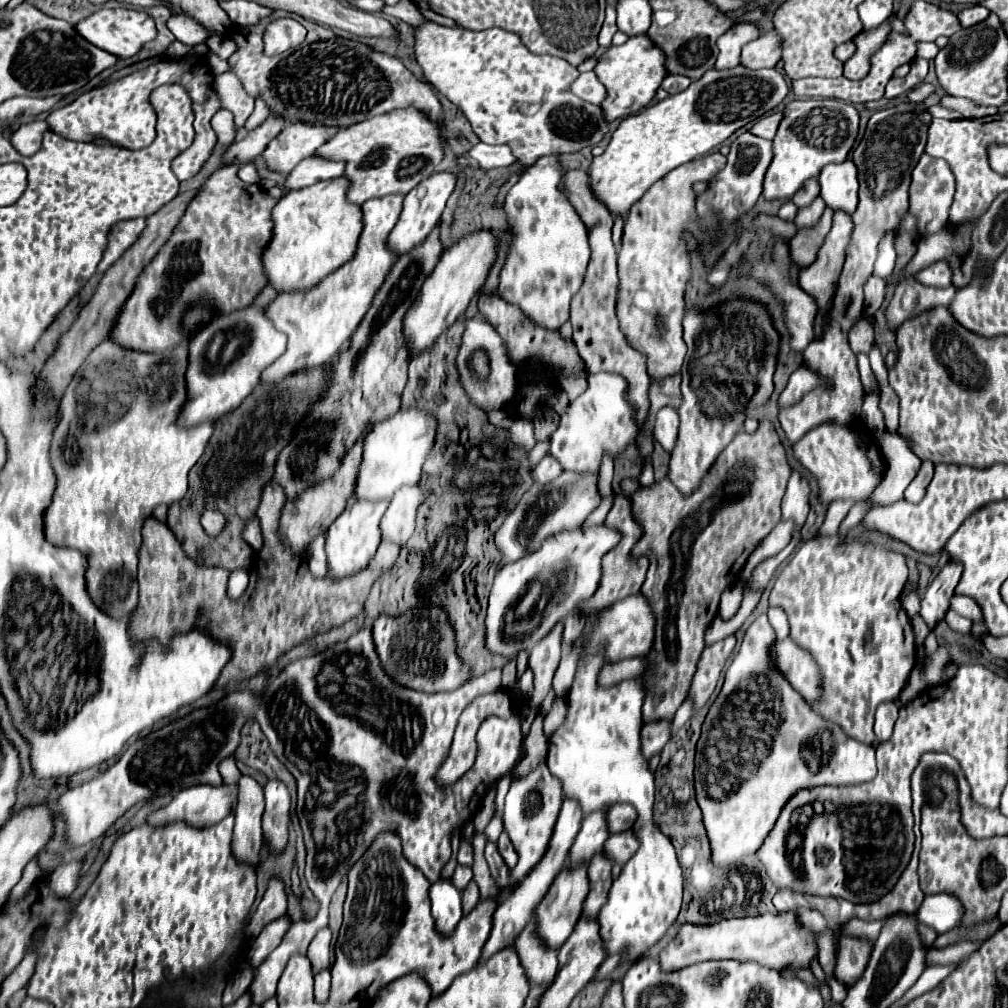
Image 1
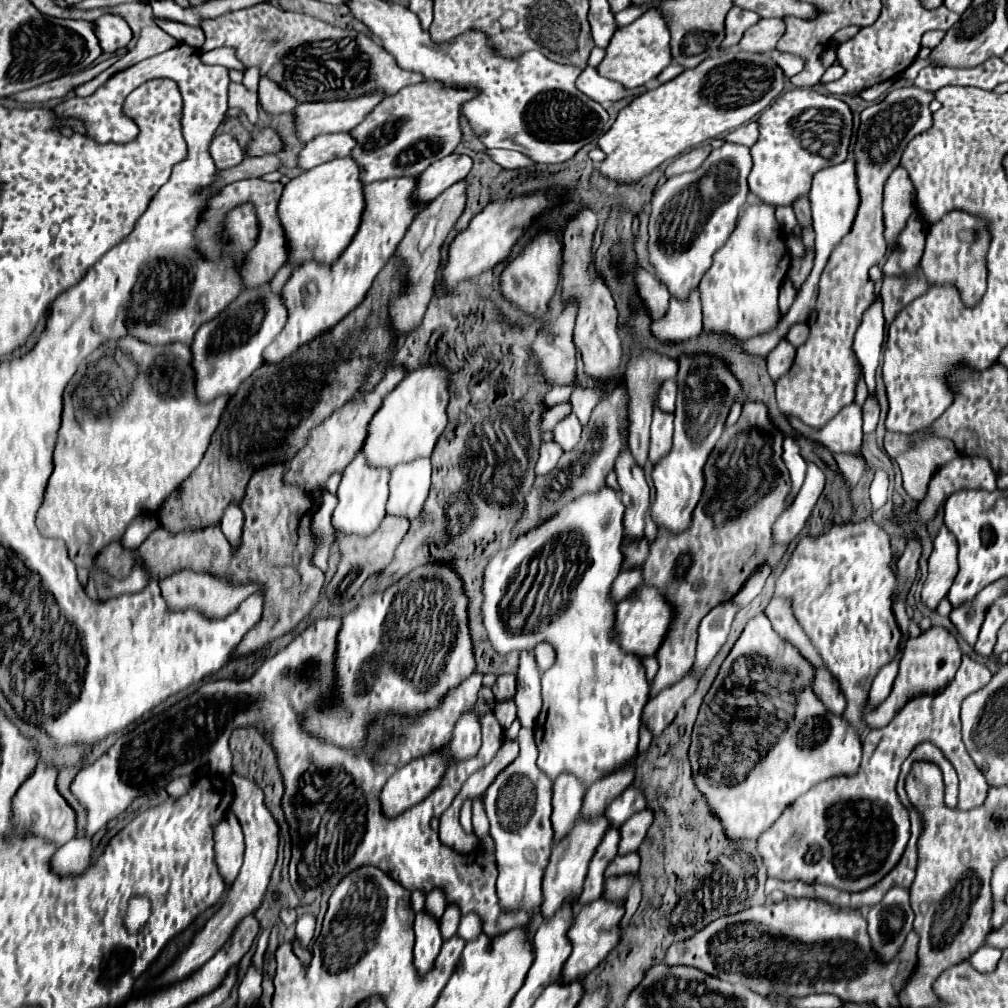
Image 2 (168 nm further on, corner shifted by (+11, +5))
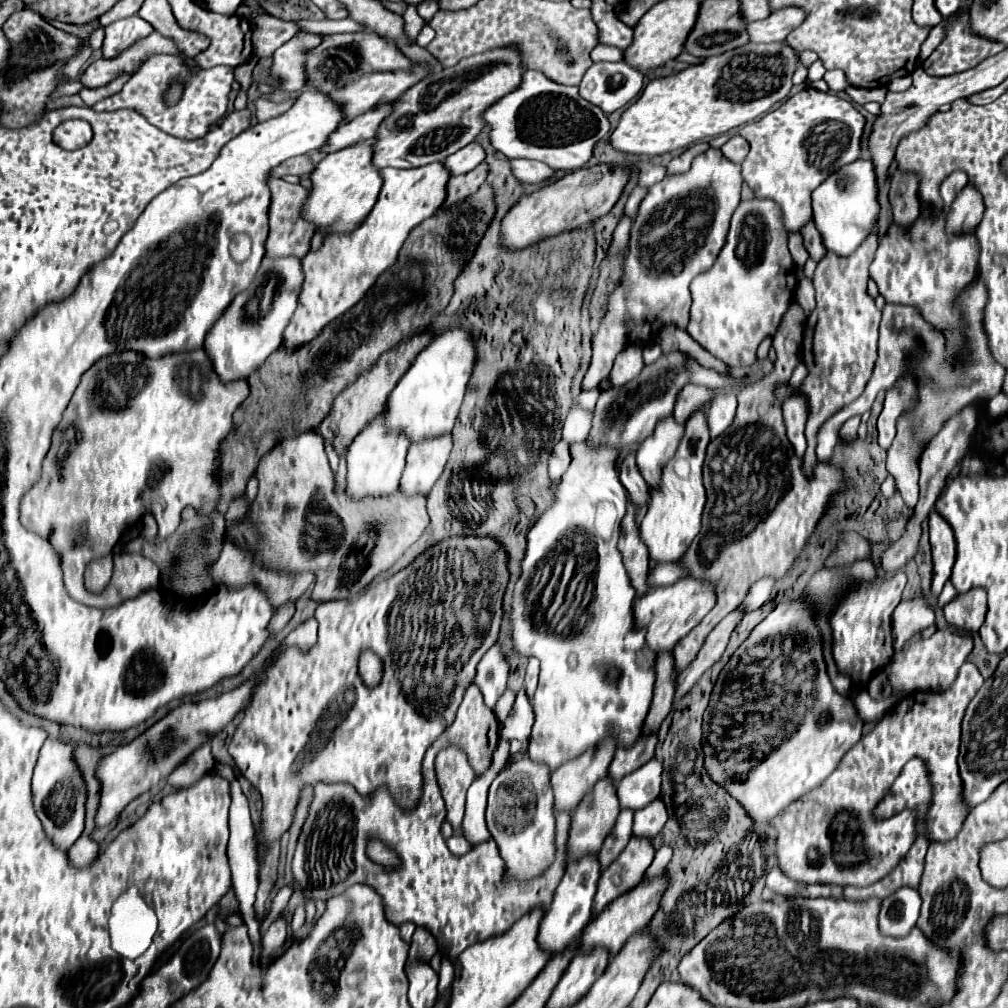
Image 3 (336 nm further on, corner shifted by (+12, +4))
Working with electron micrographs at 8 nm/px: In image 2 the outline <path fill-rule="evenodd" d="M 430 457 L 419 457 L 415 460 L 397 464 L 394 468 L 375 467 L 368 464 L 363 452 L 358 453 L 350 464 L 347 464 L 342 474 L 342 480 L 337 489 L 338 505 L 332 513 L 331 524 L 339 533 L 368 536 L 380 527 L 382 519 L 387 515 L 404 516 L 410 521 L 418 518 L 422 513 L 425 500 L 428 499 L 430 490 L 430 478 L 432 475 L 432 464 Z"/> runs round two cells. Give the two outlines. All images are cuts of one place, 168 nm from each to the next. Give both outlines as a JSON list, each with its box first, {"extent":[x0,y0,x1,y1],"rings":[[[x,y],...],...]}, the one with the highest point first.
[{"extent":[331,452,391,536],"rings":[[[363,452],[358,453],[343,471],[342,480],[337,489],[338,505],[332,513],[331,524],[339,533],[368,536],[380,527],[387,516],[386,506],[390,495],[389,480],[391,469],[368,464]]]},{"extent":[387,457,431,521],"rings":[[[419,457],[391,468],[387,515],[404,516],[410,521],[420,516],[431,485],[430,460],[430,457]]]}]

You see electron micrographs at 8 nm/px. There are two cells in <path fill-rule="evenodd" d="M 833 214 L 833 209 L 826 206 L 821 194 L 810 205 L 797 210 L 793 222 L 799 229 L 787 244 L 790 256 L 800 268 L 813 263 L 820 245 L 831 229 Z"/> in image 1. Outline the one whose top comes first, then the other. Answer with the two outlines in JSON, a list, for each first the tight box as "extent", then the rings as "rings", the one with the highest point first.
[{"extent":[793,194,825,228],"rings":[[[820,194],[814,199],[813,202],[810,203],[810,205],[797,210],[795,219],[793,219],[794,224],[798,228],[808,228],[808,226],[815,226],[815,224],[818,222],[818,218],[820,218],[824,213],[825,207],[825,200],[821,198]]]},{"extent":[787,206,833,268],"rings":[[[826,206],[815,226],[800,227],[792,239],[787,241],[790,256],[800,265],[800,268],[813,263],[820,245],[824,243],[825,236],[828,235],[831,229],[833,214],[833,209]]]}]

